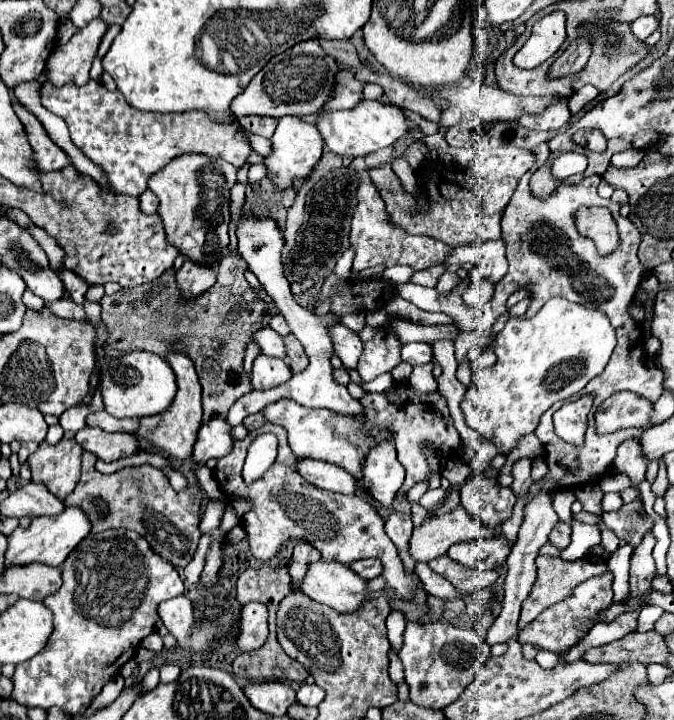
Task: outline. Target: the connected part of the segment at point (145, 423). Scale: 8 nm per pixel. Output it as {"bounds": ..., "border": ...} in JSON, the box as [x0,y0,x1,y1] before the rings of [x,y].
{"bounds":[137,353,203,461],"border":[[[171,353],[167,357],[167,363],[171,365],[171,369],[177,375],[177,397],[175,403],[159,415],[153,417],[143,417],[137,435],[145,437],[149,443],[153,443],[155,447],[163,449],[167,455],[171,455],[177,461],[185,461],[193,455],[193,445],[197,443],[197,433],[201,429],[201,417],[203,417],[203,407],[201,407],[201,383],[199,377],[195,373],[195,367],[191,363],[191,359],[183,353]]]}

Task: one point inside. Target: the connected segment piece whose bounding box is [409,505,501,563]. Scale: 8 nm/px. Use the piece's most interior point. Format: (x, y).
(432, 539)

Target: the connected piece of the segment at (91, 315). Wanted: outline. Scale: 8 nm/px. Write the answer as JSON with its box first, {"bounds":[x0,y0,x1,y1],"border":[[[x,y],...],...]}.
{"bounds":[83,299,101,325],"border":[[[85,299],[83,301],[83,306],[86,312],[86,315],[88,316],[90,322],[93,325],[99,324],[101,320],[101,306],[99,303],[90,302]]]}

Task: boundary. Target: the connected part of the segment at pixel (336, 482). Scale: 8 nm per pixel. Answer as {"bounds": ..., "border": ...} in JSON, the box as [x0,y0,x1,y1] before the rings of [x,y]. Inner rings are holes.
{"bounds":[297,459,359,497],"border":[[[301,459],[297,469],[309,483],[313,483],[319,489],[343,493],[349,497],[355,497],[359,491],[359,483],[355,481],[355,477],[333,463],[315,461],[315,459]]]}

